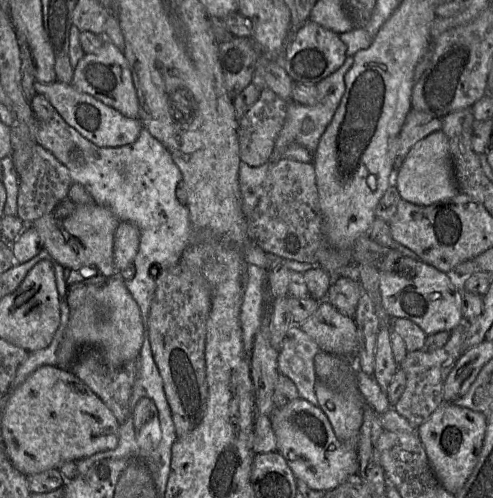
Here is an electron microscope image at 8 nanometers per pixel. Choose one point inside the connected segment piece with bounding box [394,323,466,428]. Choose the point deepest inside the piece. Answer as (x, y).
(426, 373)

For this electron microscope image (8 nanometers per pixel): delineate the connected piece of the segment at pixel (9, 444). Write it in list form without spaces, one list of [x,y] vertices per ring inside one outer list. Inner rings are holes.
[[[44,365],[36,369],[15,390],[5,407],[1,431],[3,444],[13,466],[25,476],[58,468],[66,461],[77,461],[98,452],[113,450],[119,442],[119,422],[106,404],[71,371]]]

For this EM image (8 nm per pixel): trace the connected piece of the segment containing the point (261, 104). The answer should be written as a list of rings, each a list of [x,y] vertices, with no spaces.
[[[263,88],[258,100],[238,121],[240,159],[252,167],[261,166],[273,159],[276,140],[286,119],[287,103],[269,88]]]

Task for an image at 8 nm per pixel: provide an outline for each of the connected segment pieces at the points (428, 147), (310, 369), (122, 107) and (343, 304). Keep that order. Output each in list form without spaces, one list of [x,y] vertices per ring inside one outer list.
[[[441,130],[433,132],[412,147],[398,171],[395,187],[402,200],[420,206],[429,206],[459,194],[449,141]]]
[[[293,323],[286,332],[278,354],[280,374],[292,380],[299,396],[313,405],[318,405],[314,359],[319,352],[317,343],[298,324]]]
[[[105,37],[103,45],[98,49],[98,52],[85,53],[79,60],[73,69],[71,84],[77,90],[93,96],[127,117],[139,117],[139,100],[127,59],[123,51]]]
[[[340,277],[332,281],[325,300],[335,307],[339,313],[353,318],[361,292],[360,282],[347,277]]]

